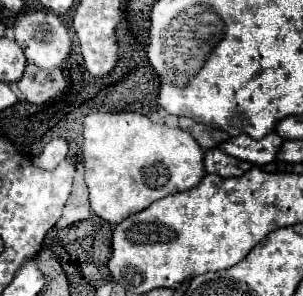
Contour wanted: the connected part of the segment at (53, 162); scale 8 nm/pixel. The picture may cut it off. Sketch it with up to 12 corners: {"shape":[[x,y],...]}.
{"shape":[[53,139],[35,161],[43,169],[55,169],[67,157],[65,139]]}

